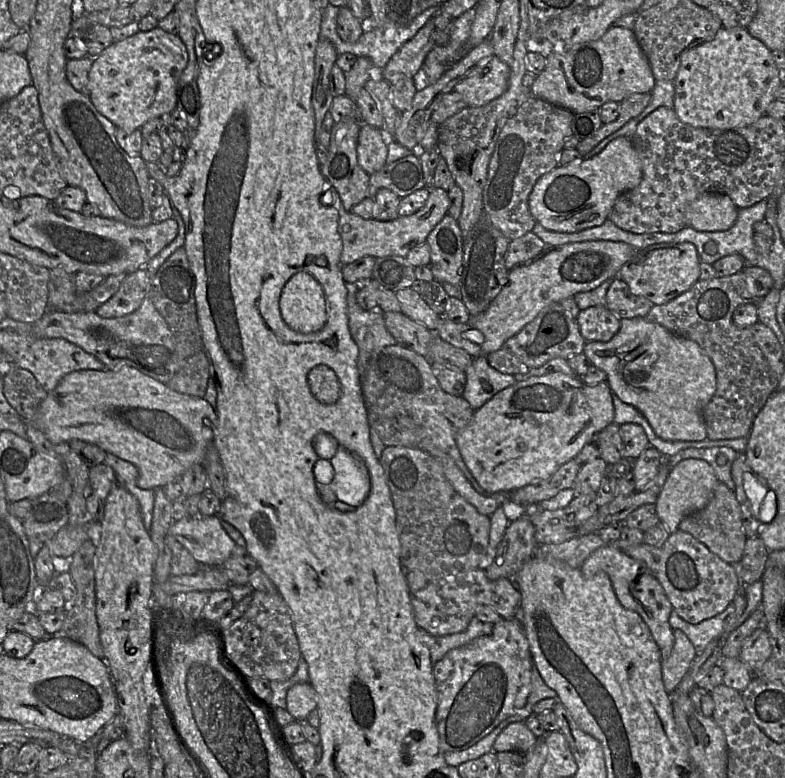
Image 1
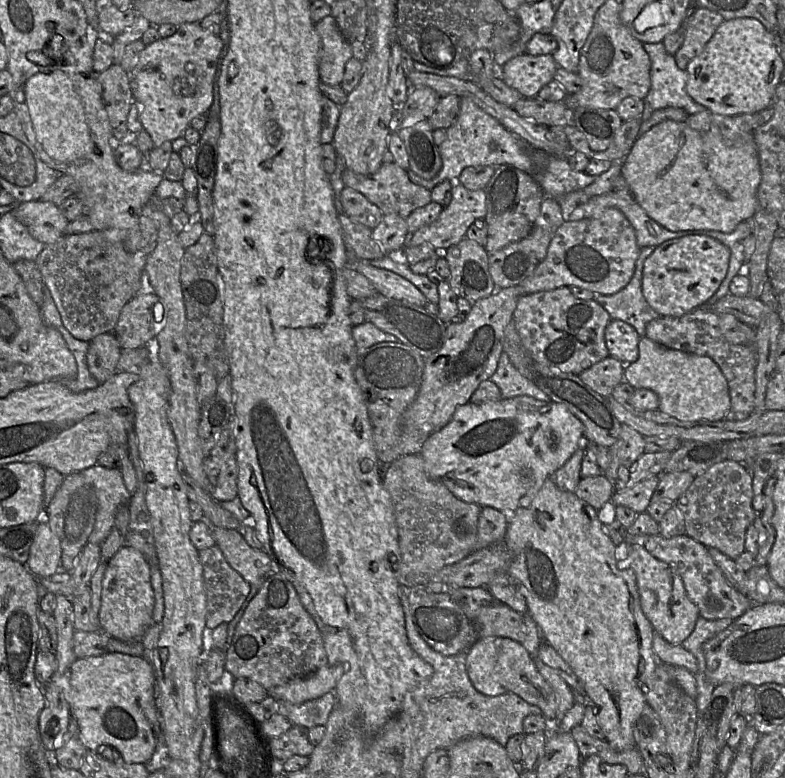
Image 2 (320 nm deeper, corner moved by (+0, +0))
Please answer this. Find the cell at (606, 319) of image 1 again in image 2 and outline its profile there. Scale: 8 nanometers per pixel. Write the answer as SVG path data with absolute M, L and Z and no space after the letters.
M612 319L605 328L604 338L609 356L624 364L635 362L638 359L640 336L630 324Z

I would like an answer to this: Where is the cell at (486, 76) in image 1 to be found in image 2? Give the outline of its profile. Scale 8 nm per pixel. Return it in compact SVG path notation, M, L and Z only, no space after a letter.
M523 53L507 61L498 74L511 88L524 98L537 97L546 84L554 80L558 64L551 54L530 55Z

